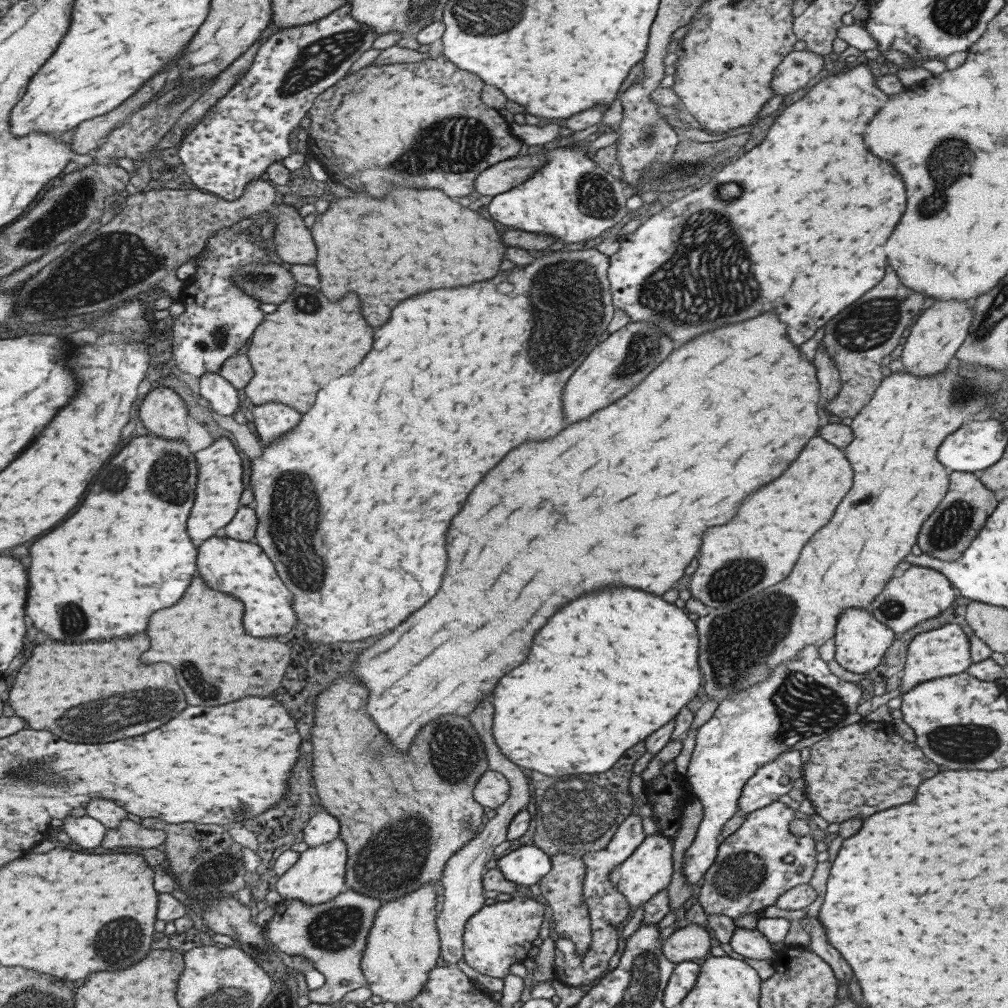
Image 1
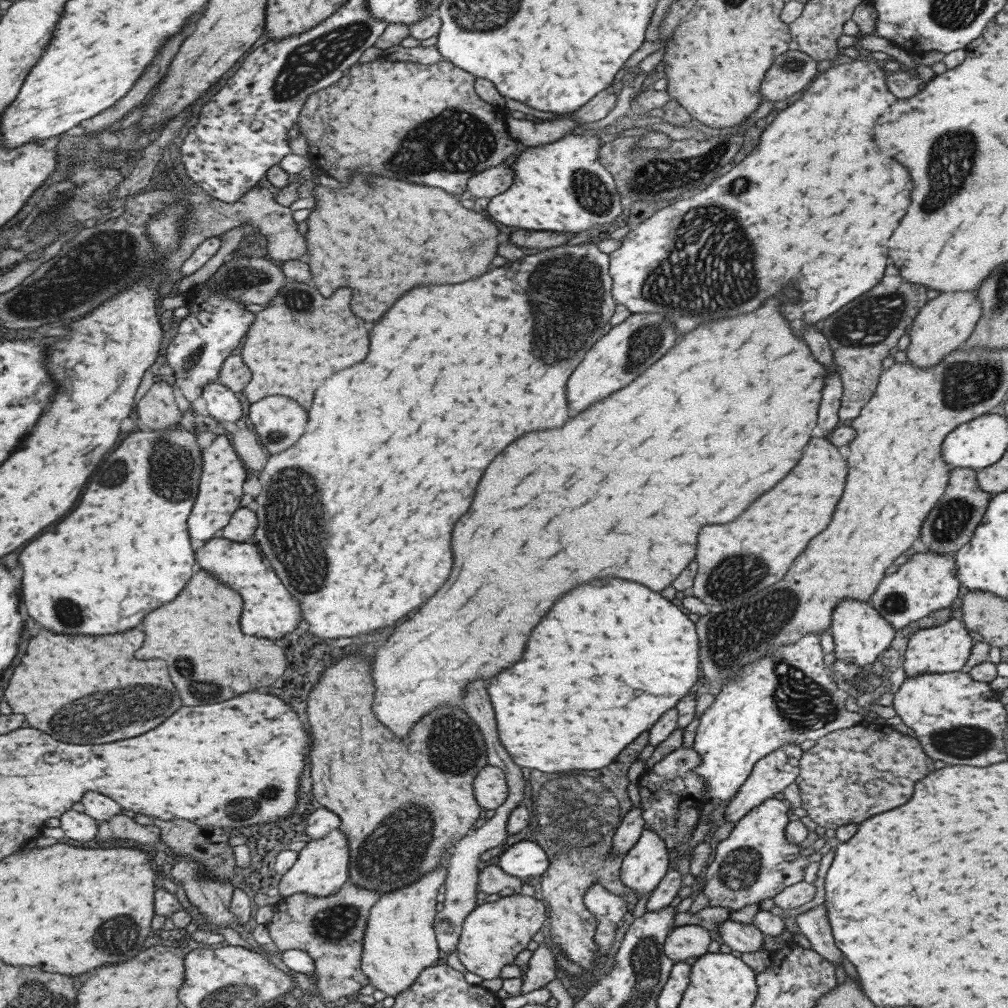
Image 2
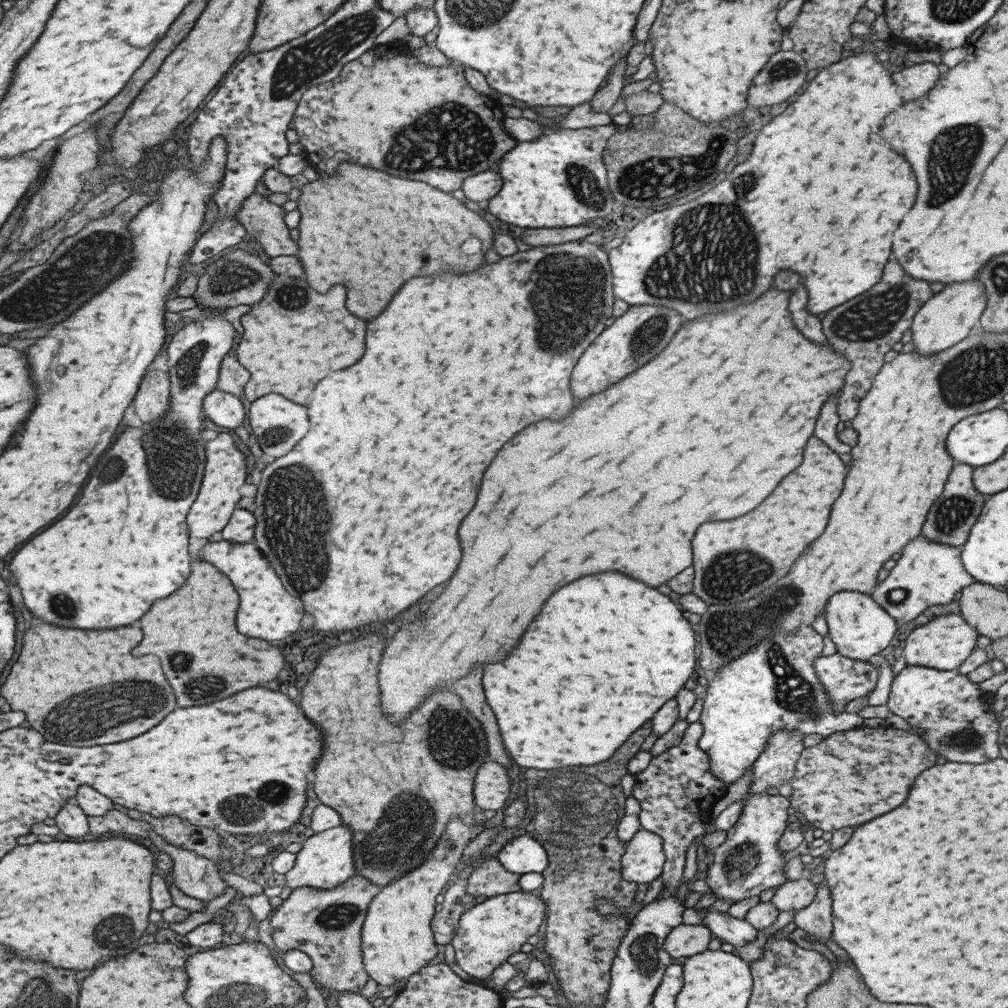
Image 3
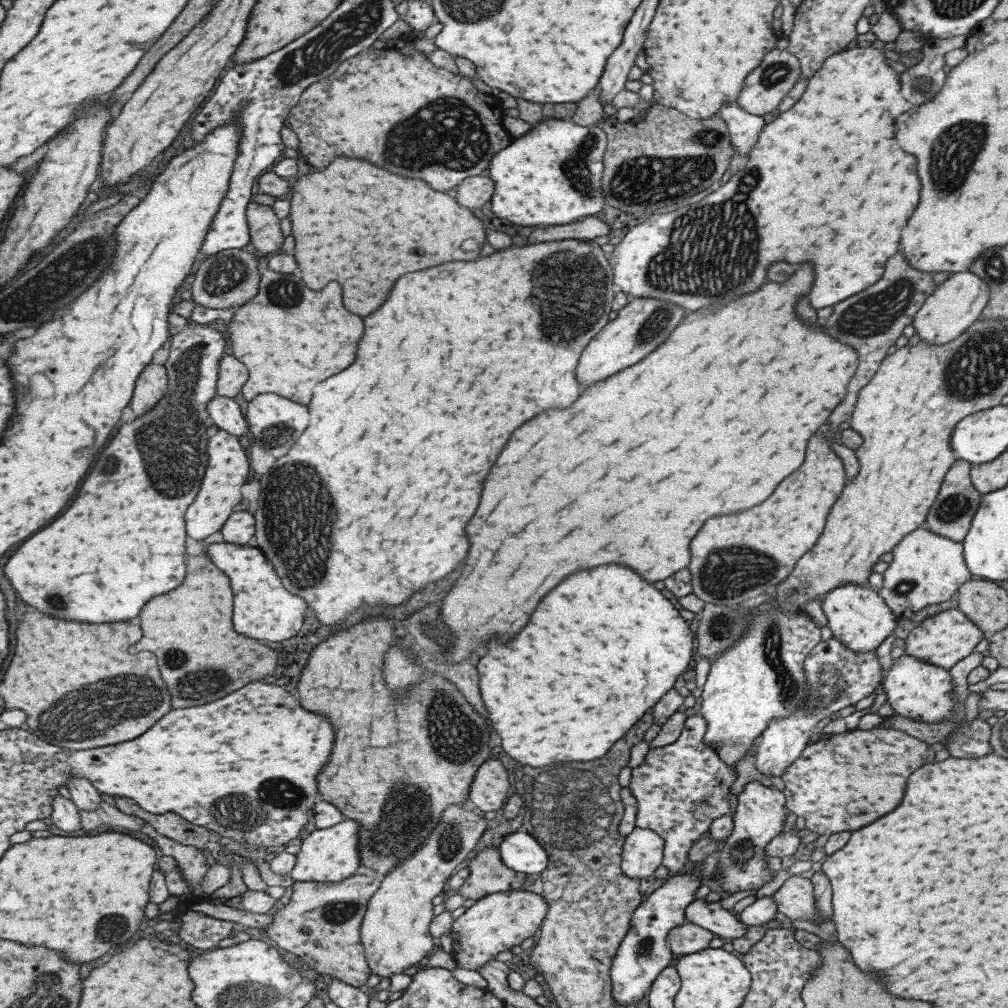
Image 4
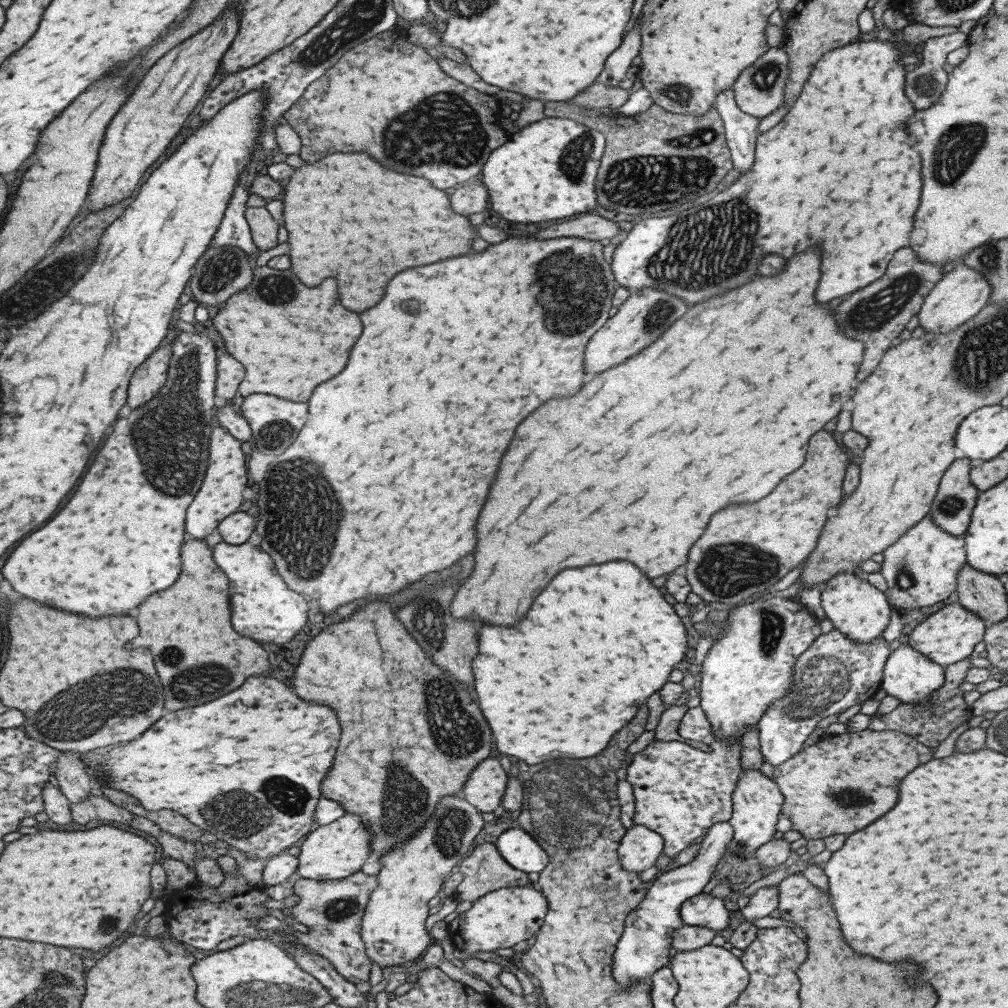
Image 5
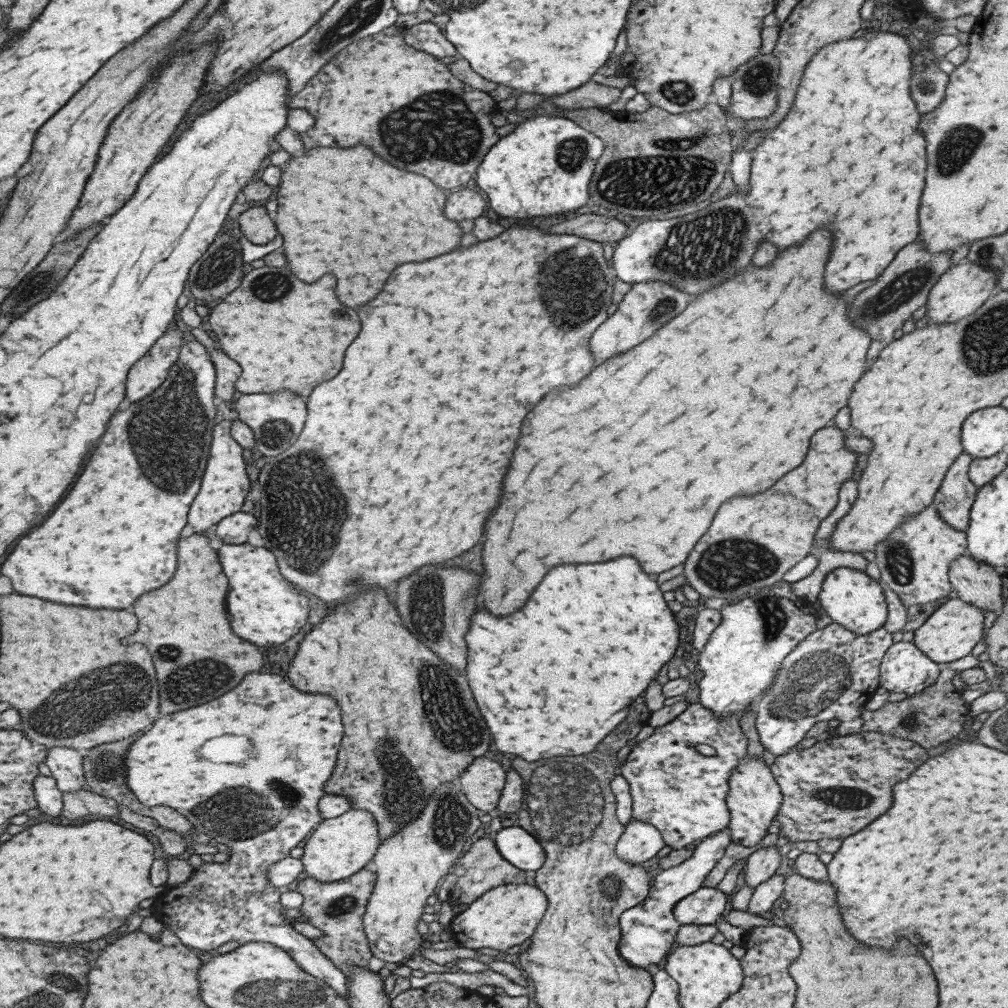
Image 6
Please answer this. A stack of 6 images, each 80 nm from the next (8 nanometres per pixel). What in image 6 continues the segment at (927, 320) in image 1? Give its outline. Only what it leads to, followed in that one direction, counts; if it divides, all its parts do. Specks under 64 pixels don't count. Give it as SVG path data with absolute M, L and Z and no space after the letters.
M964 260L948 267L935 284L929 289L926 298L928 323L954 323L969 316L979 308L997 289L997 275L993 269L980 267L978 264Z

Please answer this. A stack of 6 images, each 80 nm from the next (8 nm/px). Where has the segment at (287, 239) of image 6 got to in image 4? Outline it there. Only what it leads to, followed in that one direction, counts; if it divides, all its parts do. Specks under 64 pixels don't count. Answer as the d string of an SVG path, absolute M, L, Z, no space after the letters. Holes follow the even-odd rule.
M339 156L331 160L331 168L315 169L315 172L298 176L290 186L290 191L288 218L291 222L290 234L294 240L292 257L303 276L303 282L307 284L307 288L321 290L329 280L337 282L339 278L341 284L343 278L343 306L357 316L373 312L385 300L391 284L401 274L431 268L431 252L433 266L451 260L475 260L479 256L477 248L485 238L481 222L467 208L457 206L451 196L431 190L421 180L393 176L369 162L355 158L351 160ZM459 240L463 242L459 244ZM345 278L349 278L351 284L345 284Z

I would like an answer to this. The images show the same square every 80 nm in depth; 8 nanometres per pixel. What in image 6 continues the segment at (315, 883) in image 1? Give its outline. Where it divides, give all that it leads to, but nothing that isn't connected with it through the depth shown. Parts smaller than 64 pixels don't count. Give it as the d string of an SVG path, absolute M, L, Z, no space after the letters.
M349 809L332 819L323 819L302 844L304 873L311 879L333 882L346 879L367 866L367 861L375 854L380 838L372 814L361 809Z

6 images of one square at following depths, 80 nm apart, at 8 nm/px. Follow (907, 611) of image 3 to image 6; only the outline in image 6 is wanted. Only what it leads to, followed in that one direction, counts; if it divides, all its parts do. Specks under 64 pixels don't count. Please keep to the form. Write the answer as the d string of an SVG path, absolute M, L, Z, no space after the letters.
M929 505L911 518L905 518L897 530L891 531L874 547L875 565L882 582L897 594L903 606L931 603L947 596L952 590L948 581L948 566L966 553L965 531L943 524L936 509Z

